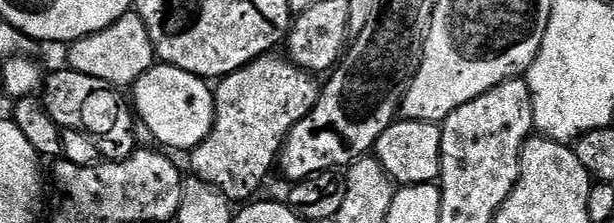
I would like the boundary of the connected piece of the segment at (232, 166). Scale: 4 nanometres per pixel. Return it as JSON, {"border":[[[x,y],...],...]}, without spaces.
{"border":[[[266,56],[257,58],[254,62],[249,63],[248,66],[243,67],[242,70],[236,70],[234,74],[228,74],[223,79],[220,79],[215,86],[215,121],[211,132],[202,140],[202,142],[188,155],[189,166],[192,177],[203,180],[207,184],[211,184],[219,192],[223,192],[229,197],[229,201],[234,204],[245,204],[254,197],[253,194],[265,182],[265,177],[268,176],[272,170],[275,170],[275,163],[278,161],[279,155],[285,145],[286,138],[289,133],[293,131],[293,126],[299,124],[299,120],[303,120],[306,116],[317,107],[317,95],[319,93],[319,82],[314,75],[310,74],[308,70],[302,70],[300,66],[294,64],[288,57],[273,58],[277,56]]]}

